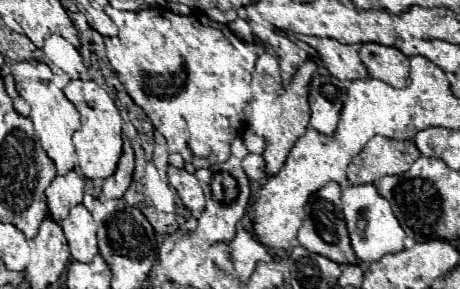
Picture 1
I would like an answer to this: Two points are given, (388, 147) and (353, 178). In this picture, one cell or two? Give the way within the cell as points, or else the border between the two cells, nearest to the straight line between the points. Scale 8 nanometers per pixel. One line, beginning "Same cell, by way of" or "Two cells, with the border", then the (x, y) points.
Same cell, by way of (364, 166)

